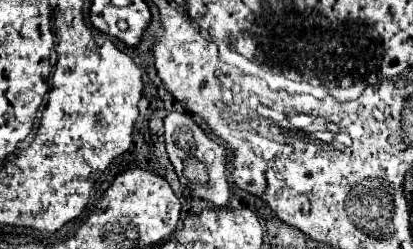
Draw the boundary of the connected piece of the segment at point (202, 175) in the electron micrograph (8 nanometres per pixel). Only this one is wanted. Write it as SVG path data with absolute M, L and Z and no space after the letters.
M170 111L164 117L164 137L168 159L174 165L174 171L180 183L192 189L200 199L214 203L216 207L224 207L230 197L230 187L226 181L226 147L212 141L186 113Z

